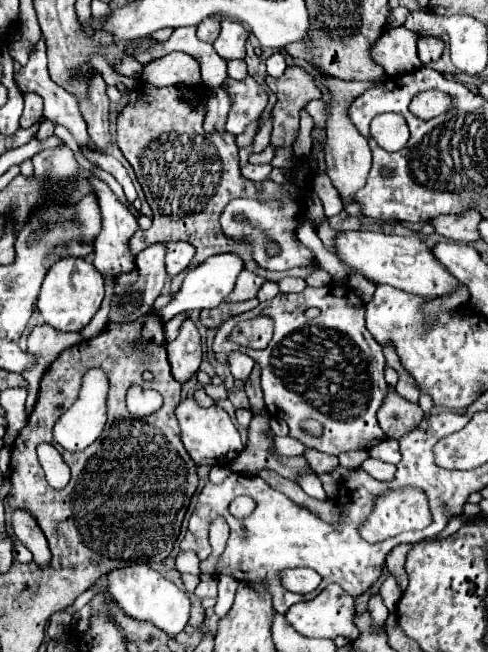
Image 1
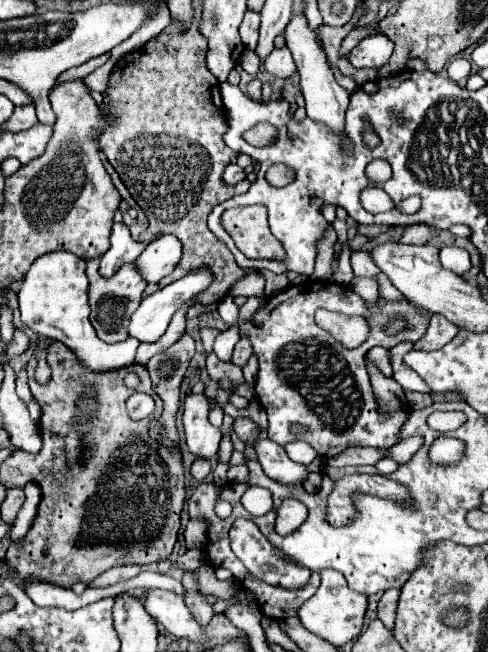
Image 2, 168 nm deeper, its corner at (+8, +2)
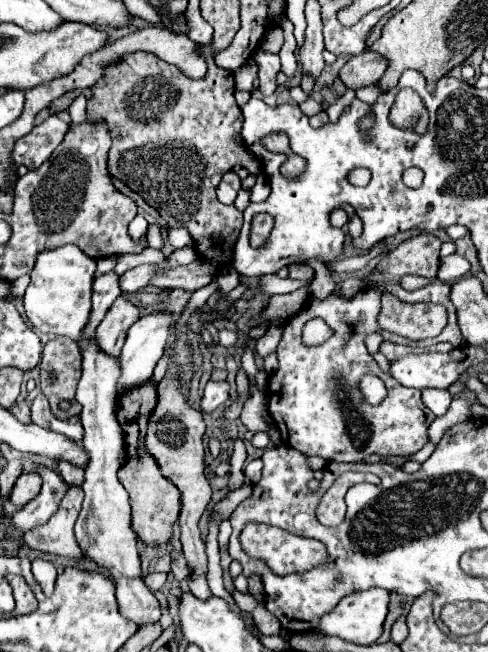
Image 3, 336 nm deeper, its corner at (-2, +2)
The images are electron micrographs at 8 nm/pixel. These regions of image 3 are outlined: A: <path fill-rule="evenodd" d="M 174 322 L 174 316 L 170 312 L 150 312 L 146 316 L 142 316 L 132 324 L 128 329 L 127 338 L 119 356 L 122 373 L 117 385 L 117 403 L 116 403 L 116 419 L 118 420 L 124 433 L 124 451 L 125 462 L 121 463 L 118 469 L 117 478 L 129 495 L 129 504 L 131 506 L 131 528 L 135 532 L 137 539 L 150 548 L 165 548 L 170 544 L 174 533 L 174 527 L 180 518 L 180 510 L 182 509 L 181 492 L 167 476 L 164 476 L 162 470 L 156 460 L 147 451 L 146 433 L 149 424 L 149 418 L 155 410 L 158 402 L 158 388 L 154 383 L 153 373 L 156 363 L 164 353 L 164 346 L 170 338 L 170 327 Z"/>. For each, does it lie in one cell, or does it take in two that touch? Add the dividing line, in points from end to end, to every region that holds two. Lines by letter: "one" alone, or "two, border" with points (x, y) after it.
A: two, border (152, 377), (150, 376), (138, 385), (130, 387), (118, 396)

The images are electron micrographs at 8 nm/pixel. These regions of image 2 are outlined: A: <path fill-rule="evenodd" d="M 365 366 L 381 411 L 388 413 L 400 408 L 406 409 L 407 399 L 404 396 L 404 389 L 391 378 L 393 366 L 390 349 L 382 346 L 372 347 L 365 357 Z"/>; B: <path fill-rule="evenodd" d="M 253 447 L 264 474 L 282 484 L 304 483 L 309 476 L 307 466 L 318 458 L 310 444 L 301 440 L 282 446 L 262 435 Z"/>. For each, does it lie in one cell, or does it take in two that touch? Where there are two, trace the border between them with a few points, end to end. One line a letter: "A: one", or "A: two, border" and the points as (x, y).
A: two, border (367, 356), (380, 372), (390, 378)
B: two, border (283, 446), (285, 453), (293, 461), (306, 466)

